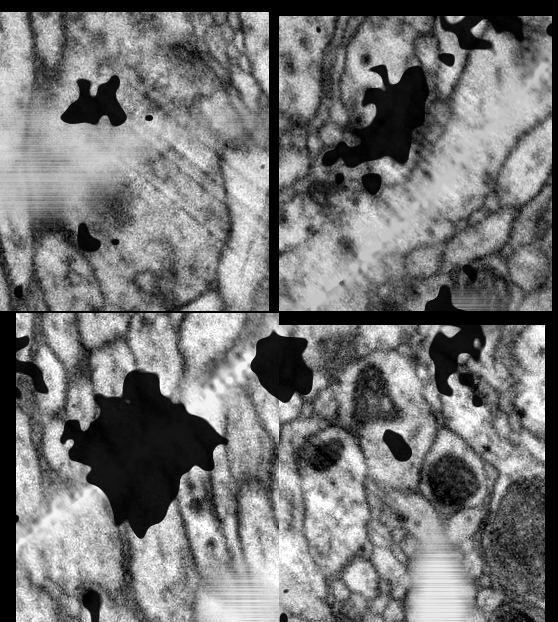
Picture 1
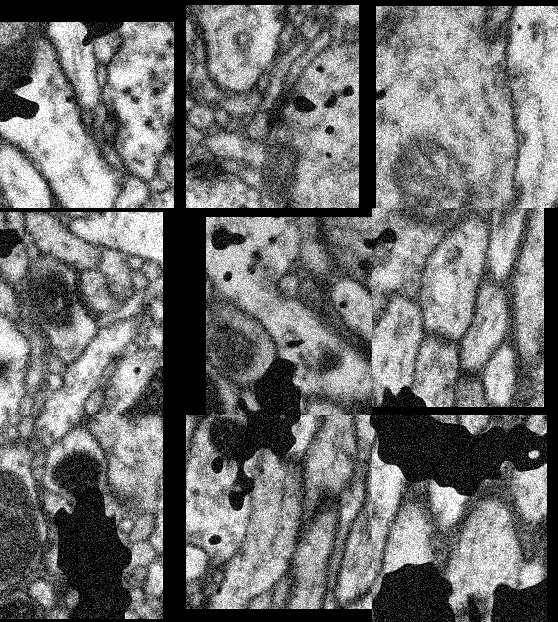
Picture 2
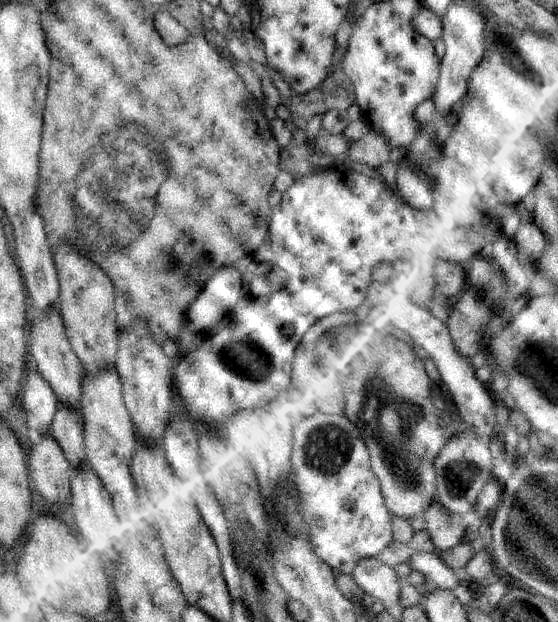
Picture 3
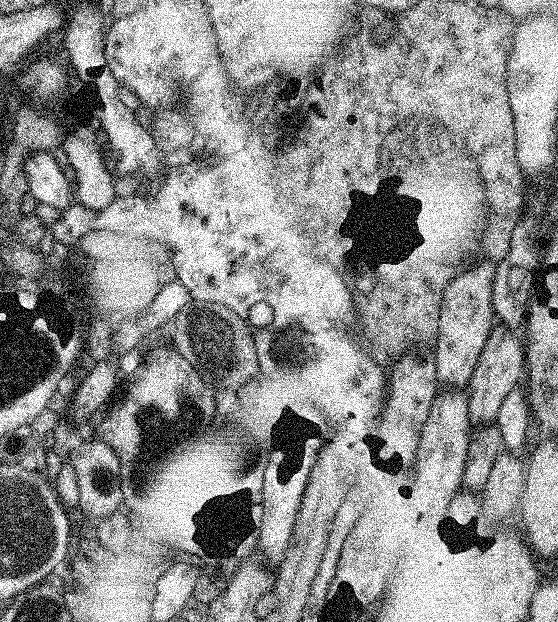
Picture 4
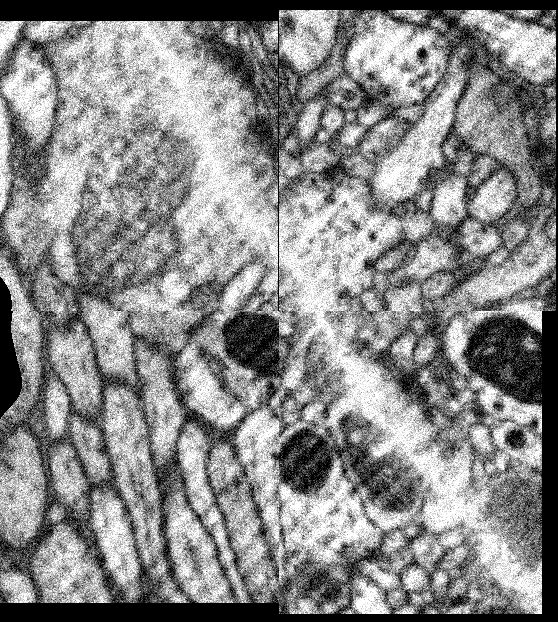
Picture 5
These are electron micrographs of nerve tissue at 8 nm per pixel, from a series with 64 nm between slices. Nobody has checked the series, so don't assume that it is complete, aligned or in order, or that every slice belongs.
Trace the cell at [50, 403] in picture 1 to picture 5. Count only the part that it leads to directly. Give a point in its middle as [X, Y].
[58, 407]

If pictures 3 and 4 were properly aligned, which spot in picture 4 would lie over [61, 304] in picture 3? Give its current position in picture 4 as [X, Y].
[494, 307]

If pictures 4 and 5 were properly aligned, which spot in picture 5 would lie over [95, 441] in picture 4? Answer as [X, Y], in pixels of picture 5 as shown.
[434, 435]

